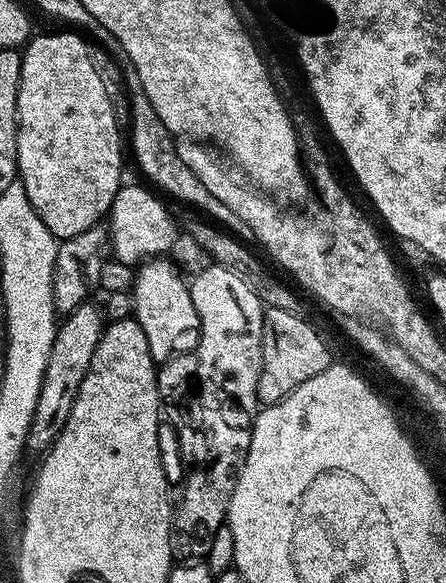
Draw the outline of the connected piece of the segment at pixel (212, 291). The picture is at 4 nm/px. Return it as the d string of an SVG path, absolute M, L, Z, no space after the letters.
M208 263L208 266L196 278L191 278L190 288L194 299L194 311L198 311L198 323L200 324L200 342L196 344L195 352L200 361L200 397L204 397L206 407L214 407L220 422L225 421L234 427L247 426L249 423L255 422L258 412L256 396L258 395L258 375L262 371L262 331L264 330L264 311L266 306L264 302L258 299L258 295L252 290L251 285L244 282L238 275L234 275L234 271L215 263Z

